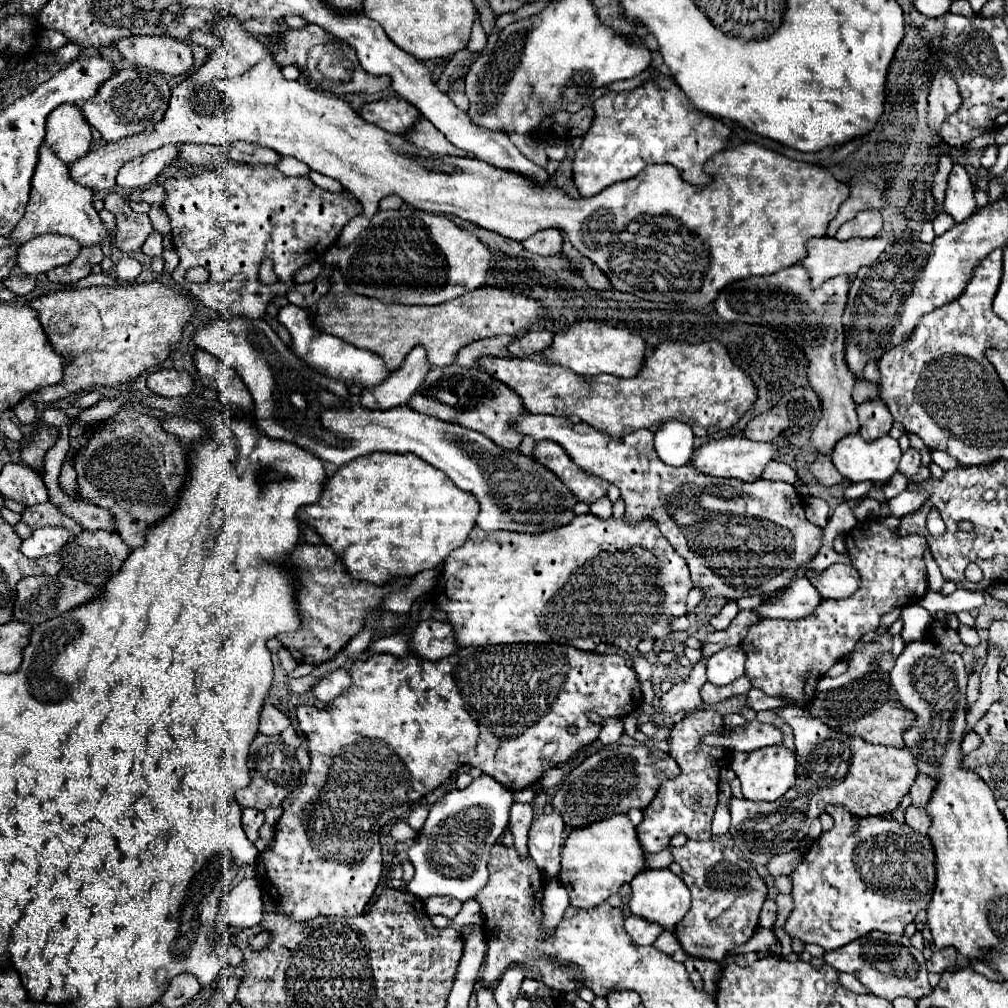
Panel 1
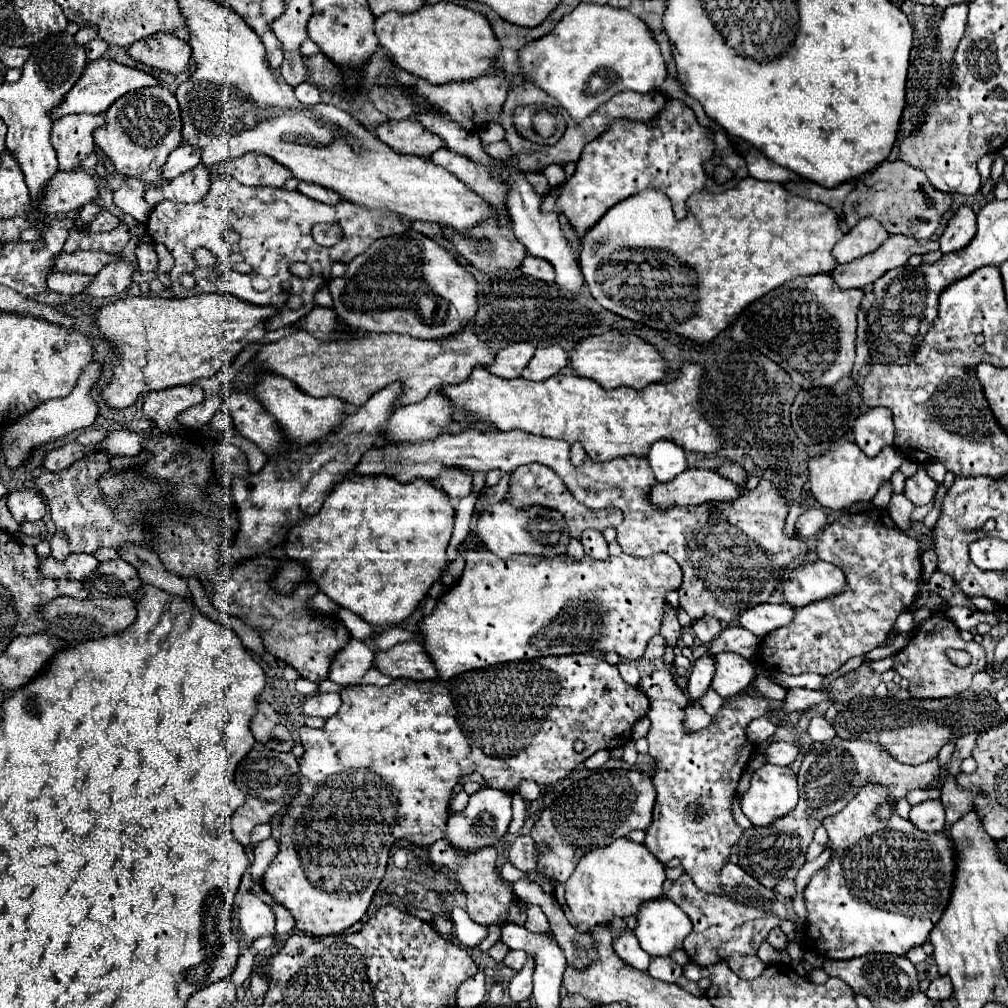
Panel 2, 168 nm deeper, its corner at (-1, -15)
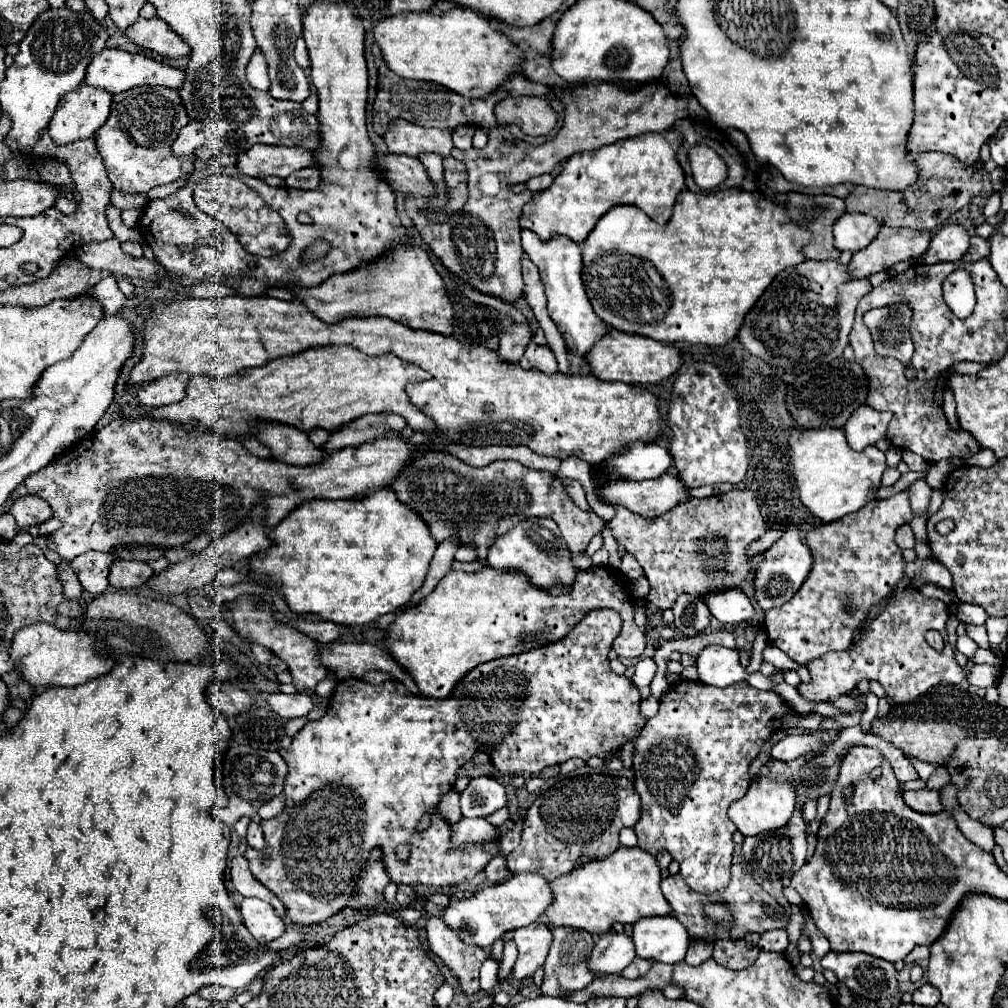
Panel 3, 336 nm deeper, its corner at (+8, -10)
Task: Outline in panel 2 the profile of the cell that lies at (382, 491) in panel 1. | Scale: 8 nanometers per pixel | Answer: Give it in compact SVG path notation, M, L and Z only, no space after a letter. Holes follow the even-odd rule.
M352 474L350 478L342 480L340 484L336 484L332 488L332 492L328 494L328 498L324 500L322 508L318 514L314 516L304 516L302 520L298 520L296 526L292 526L288 530L288 536L286 536L286 554L288 558L294 558L294 560L302 560L308 568L310 568L310 576L308 580L314 580L320 590L324 594L328 594L336 604L340 604L342 608L348 608L352 610L354 614L362 616L366 622L372 622L372 626L386 626L386 624L398 624L402 622L404 618L408 618L412 614L412 610L418 606L418 602L428 594L430 586L440 578L440 572L446 568L448 564L448 558L446 558L446 548L448 548L448 542L452 538L452 528L454 528L454 518L456 518L456 510L452 508L452 502L450 498L446 496L446 492L442 492L440 488L436 488L434 484L430 484L428 480L412 480L408 484L402 484L398 482L396 478L392 476L366 476L366 474Z

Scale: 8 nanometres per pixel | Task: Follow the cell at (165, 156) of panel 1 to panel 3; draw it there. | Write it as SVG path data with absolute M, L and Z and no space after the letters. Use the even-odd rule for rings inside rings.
M189 121L189 125L181 129L177 141L173 143L173 153L191 155L203 143L205 143L205 131L203 131L201 121Z

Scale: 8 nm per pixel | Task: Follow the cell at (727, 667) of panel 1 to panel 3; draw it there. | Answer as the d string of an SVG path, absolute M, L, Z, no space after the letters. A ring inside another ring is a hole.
M721 645L705 647L697 657L699 681L715 687L727 687L743 681L747 671L739 663L737 649L727 649Z

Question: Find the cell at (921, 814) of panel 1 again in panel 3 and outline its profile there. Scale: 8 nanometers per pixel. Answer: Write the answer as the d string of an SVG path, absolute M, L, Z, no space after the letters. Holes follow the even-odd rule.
M917 789L917 791L905 791L903 797L905 797L905 803L919 813L939 813L943 809L941 791Z

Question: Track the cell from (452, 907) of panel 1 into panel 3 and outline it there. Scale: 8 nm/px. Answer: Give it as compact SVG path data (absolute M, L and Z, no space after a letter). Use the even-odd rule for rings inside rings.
M429 917L427 925L427 945L429 949L449 967L453 977L459 981L459 989L465 995L479 991L479 967L487 959L487 953L479 947L467 947L445 927L439 917Z

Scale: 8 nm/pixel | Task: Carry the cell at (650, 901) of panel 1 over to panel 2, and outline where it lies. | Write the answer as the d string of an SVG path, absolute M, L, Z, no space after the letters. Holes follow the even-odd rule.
M666 896L644 902L638 908L636 920L638 926L634 928L634 934L652 958L668 956L682 948L682 940L692 930L688 914Z

